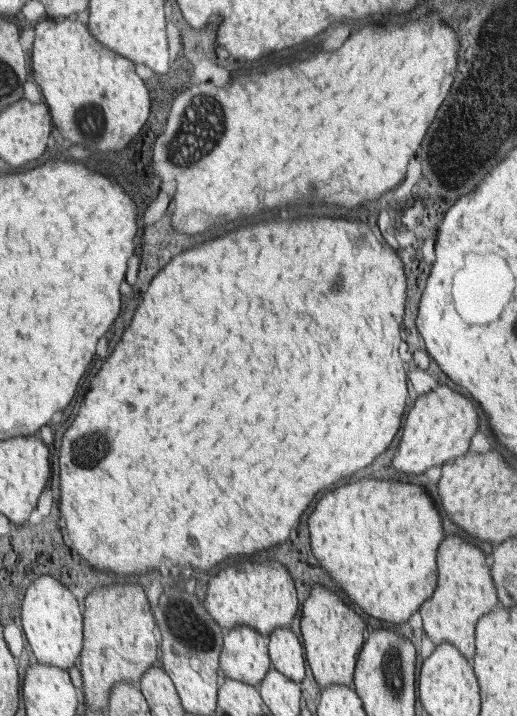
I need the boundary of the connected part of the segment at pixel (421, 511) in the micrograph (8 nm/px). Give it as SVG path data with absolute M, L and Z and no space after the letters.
M356 480L352 484L344 484L344 486L338 486L330 492L326 492L314 512L310 514L308 518L308 526L310 526L310 540L312 540L312 552L314 556L320 560L322 568L330 572L330 576L336 580L336 584L344 590L344 594L350 597L350 600L354 604L358 604L360 608L374 618L380 620L387 620L394 624L401 622L408 622L408 618L412 616L416 611L420 610L420 605L430 600L435 594L436 590L436 561L438 560L438 544L442 542L444 538L444 526L442 526L442 516L440 512L436 510L432 498L428 496L426 488L422 488L422 485L416 485L410 482L402 482L402 480Z

